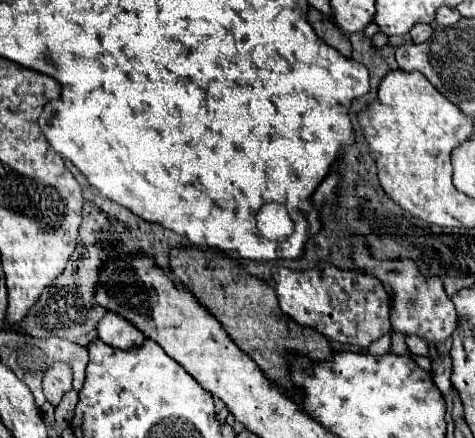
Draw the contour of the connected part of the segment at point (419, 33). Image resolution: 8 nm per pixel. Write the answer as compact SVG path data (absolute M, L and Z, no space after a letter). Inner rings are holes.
M418 23L418 25L412 27L410 35L412 35L412 41L414 43L422 43L422 41L426 41L432 35L432 27L426 25L426 23Z

